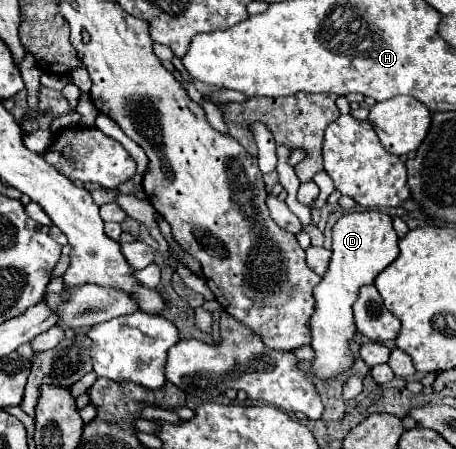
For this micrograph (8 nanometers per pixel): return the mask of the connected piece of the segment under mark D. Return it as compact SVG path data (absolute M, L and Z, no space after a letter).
M350 211L332 229L332 257L320 285L314 289L314 315L310 317L310 347L314 359L310 375L316 381L336 379L352 371L350 343L356 337L352 305L362 285L372 285L376 275L384 271L398 257L398 235L392 227L390 215L378 211Z

